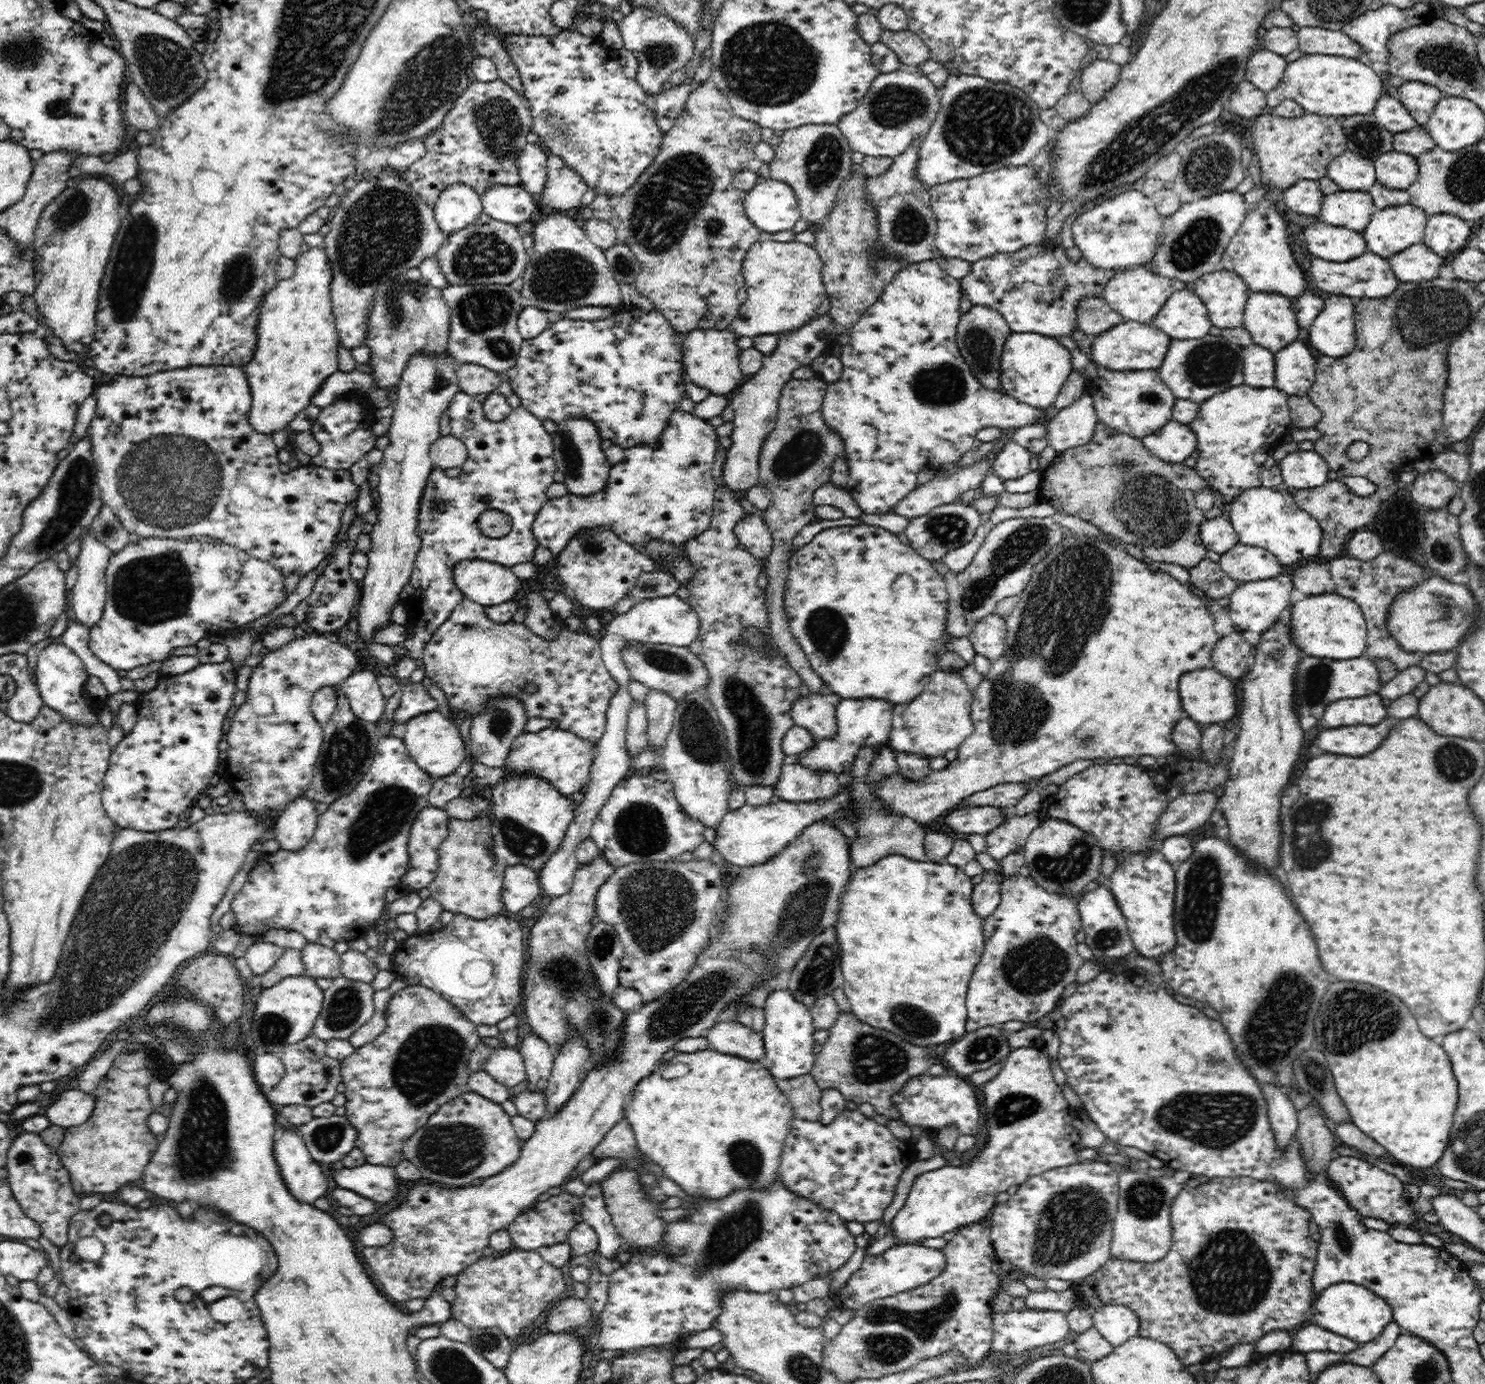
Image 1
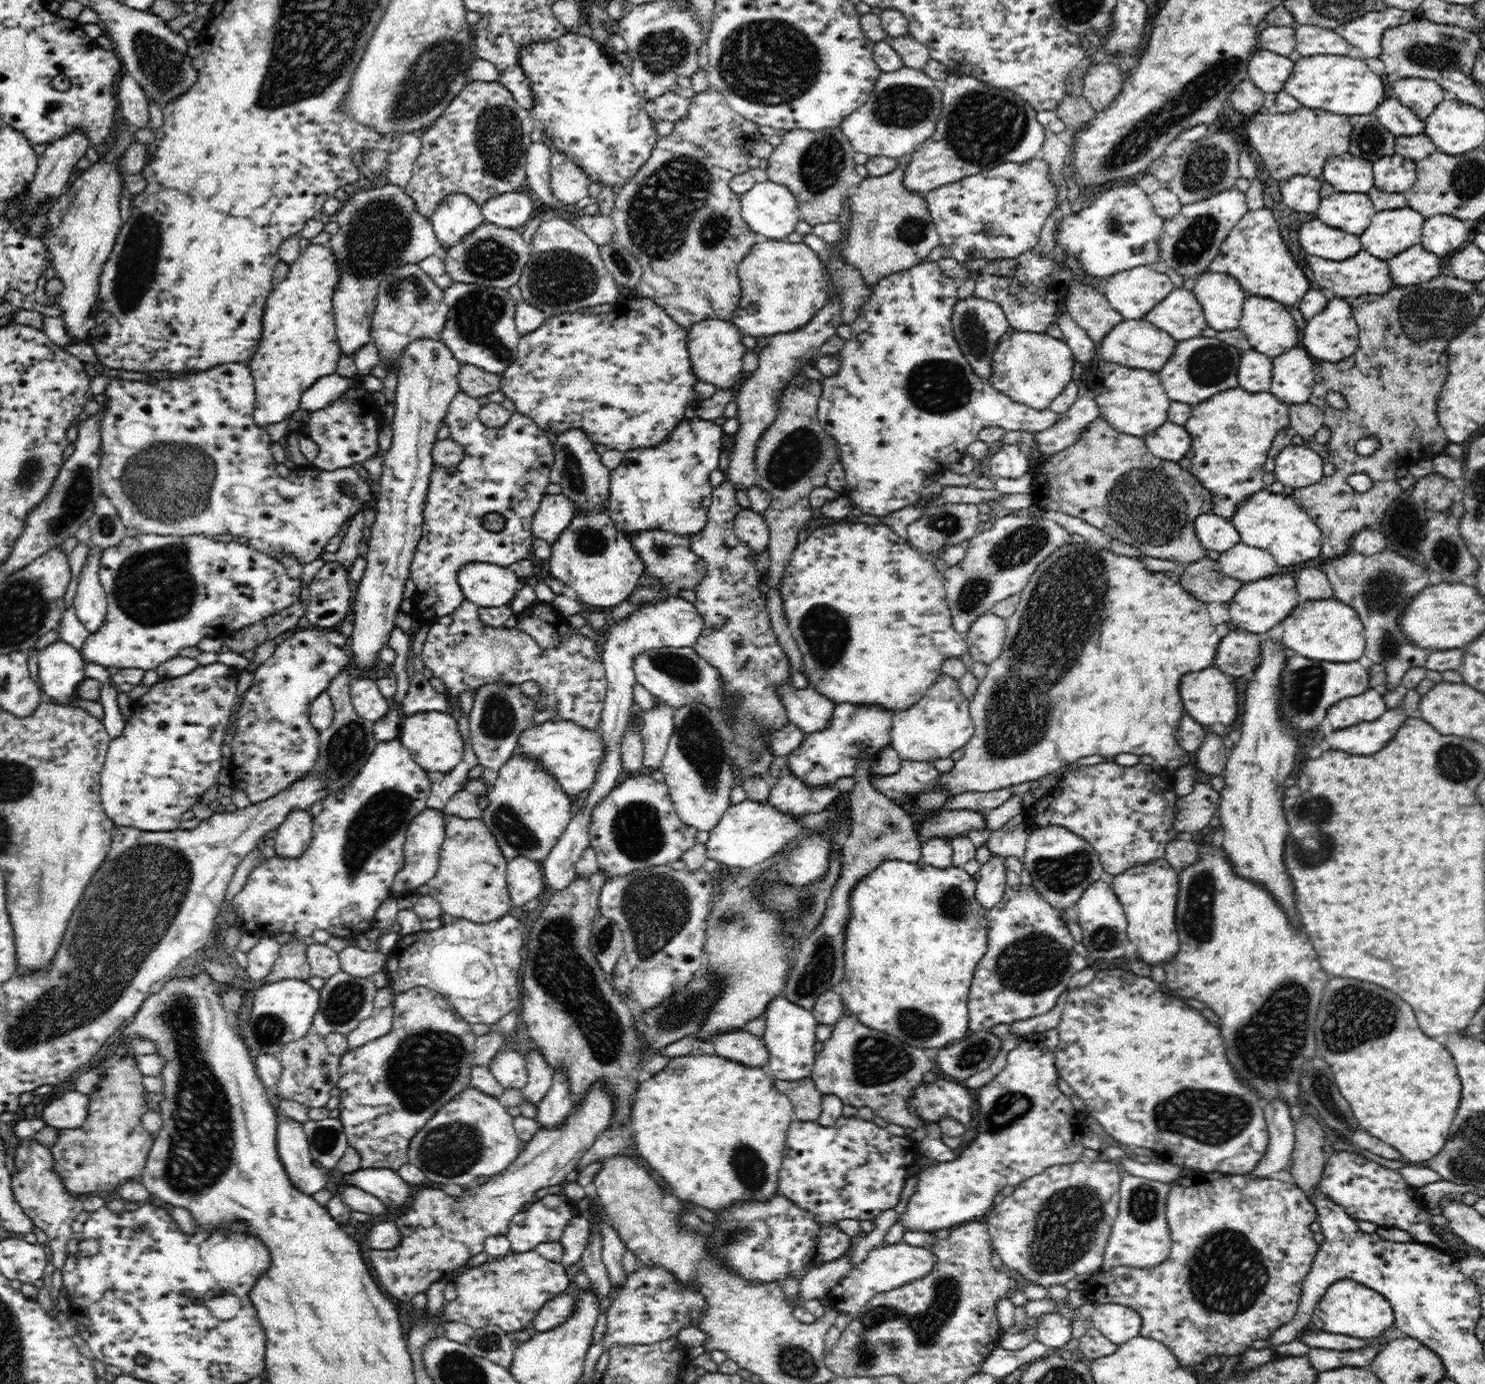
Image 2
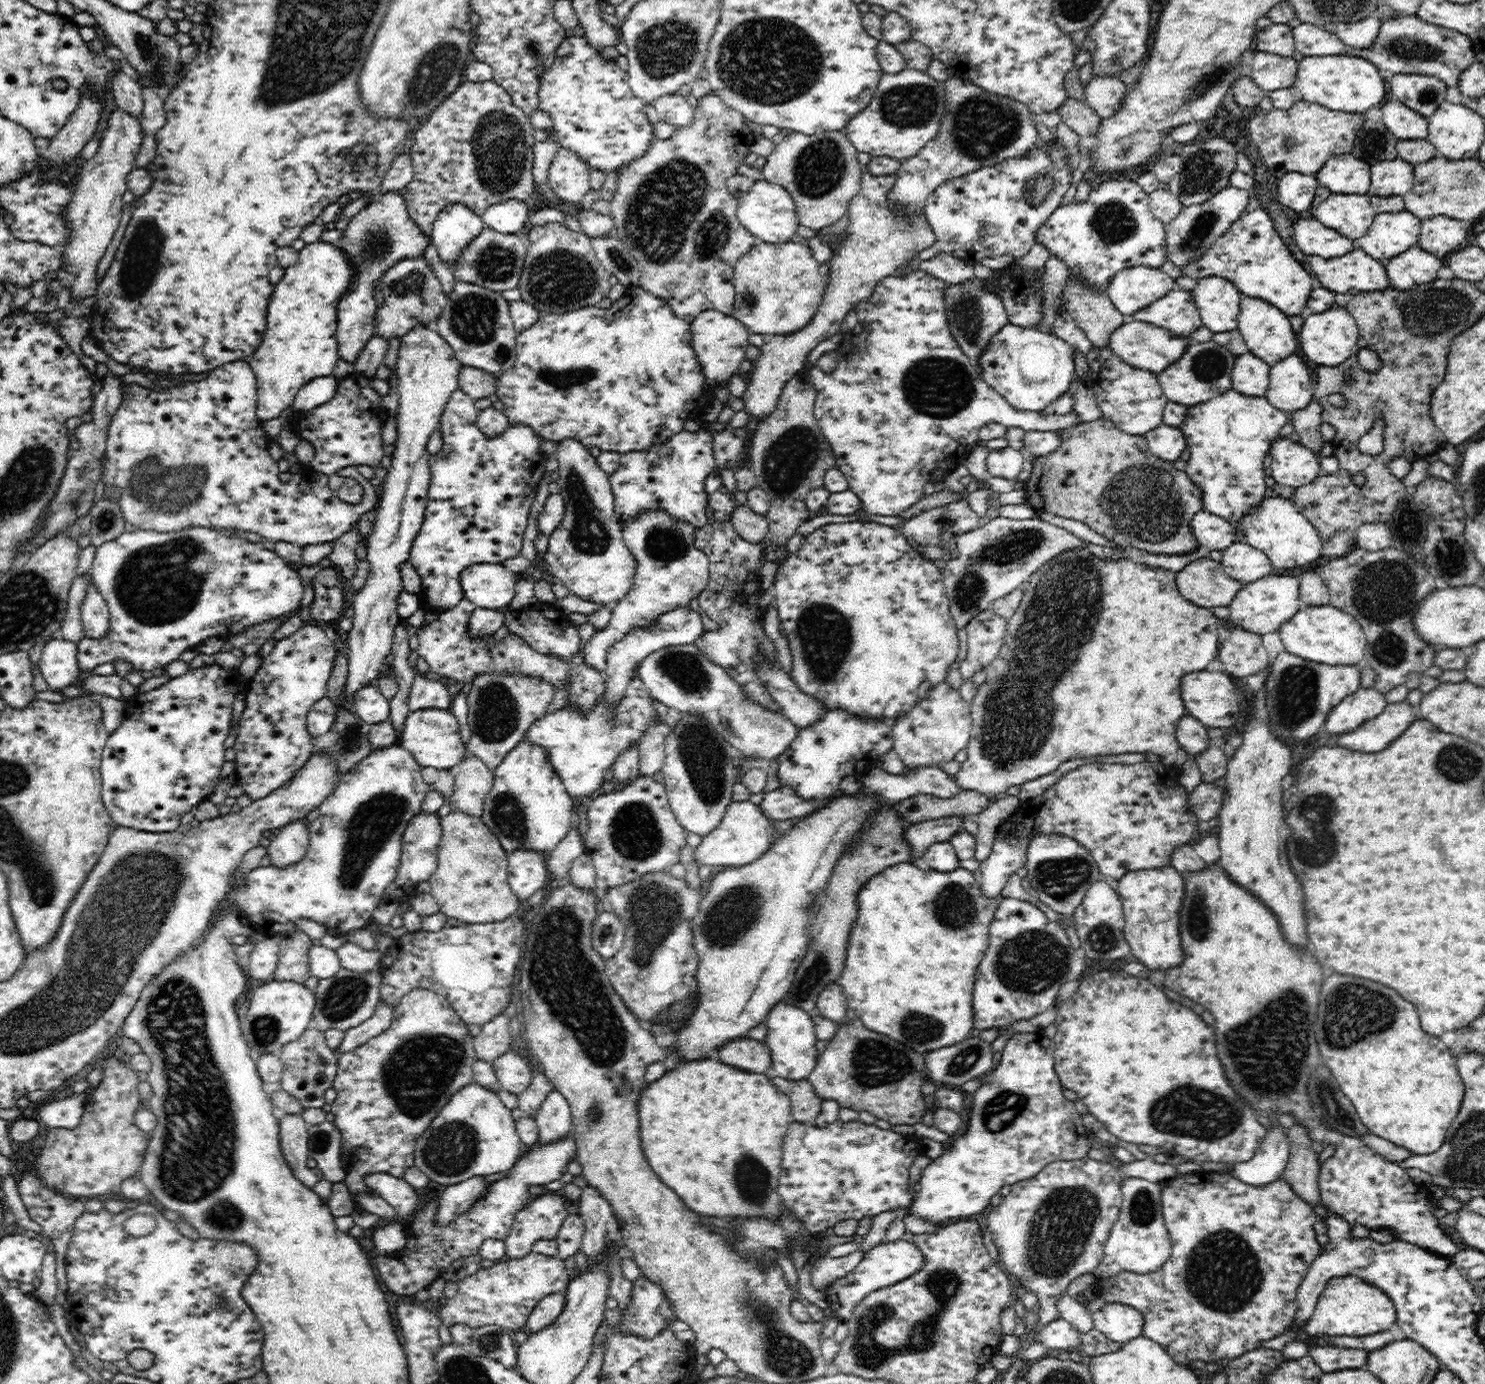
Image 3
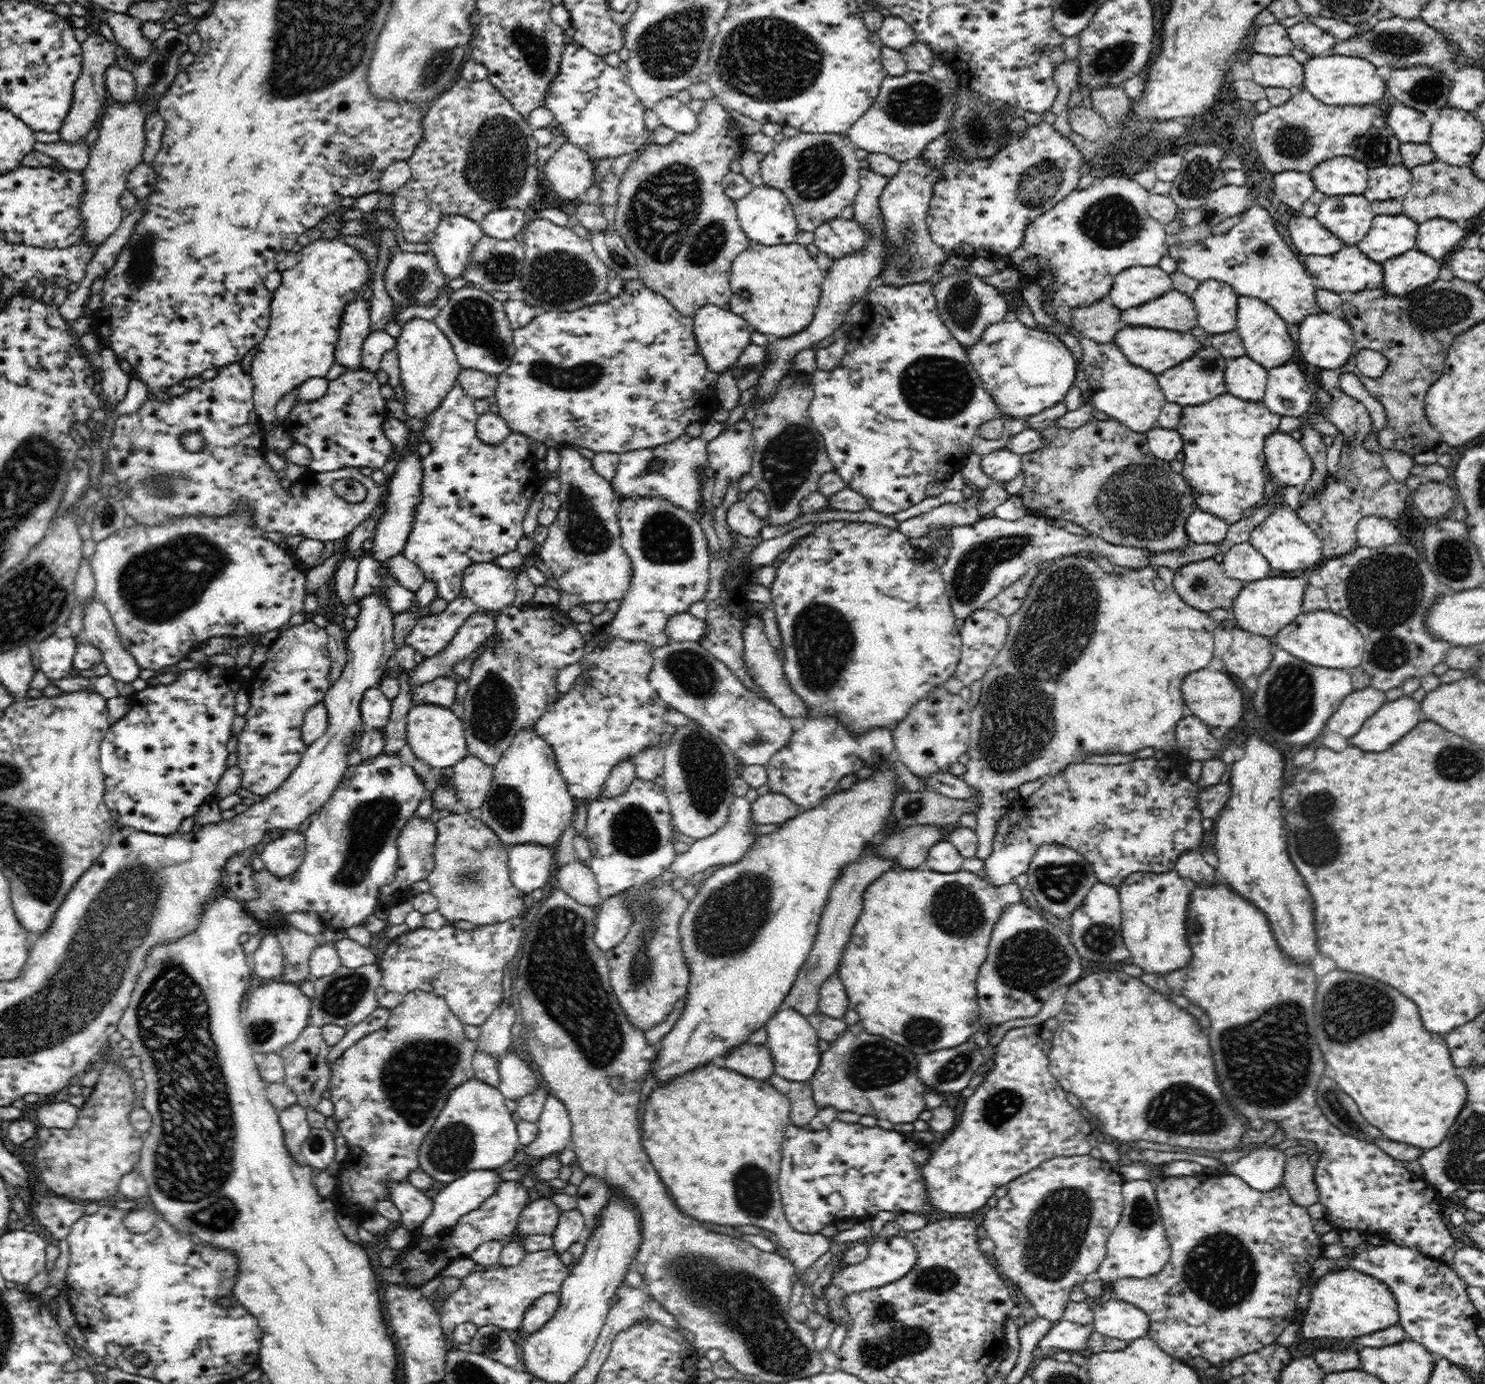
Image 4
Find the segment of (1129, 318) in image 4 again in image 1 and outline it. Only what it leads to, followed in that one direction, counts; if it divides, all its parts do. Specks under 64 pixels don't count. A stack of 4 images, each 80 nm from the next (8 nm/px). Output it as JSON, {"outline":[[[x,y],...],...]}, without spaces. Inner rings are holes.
{"outline":[[[1186,289],[1175,291],[1168,298],[1153,325],[1174,340],[1196,339],[1199,342],[1213,326],[1204,302]]]}

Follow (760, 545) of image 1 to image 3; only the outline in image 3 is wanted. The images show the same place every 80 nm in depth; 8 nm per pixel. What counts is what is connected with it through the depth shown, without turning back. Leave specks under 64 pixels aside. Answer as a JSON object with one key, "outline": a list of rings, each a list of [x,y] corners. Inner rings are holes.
{"outline":[[[746,504],[736,506],[736,510],[730,516],[730,523],[743,540],[754,545],[761,545],[769,531],[765,515],[754,512]]]}

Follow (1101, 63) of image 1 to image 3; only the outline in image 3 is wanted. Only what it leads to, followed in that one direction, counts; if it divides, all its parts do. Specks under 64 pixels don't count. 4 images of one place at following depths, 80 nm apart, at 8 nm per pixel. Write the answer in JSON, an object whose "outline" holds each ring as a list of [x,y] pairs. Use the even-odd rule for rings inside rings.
{"outline":[[[1093,75],[1085,86],[1085,101],[1102,119],[1108,118],[1120,108],[1126,91],[1126,84],[1114,75]]]}

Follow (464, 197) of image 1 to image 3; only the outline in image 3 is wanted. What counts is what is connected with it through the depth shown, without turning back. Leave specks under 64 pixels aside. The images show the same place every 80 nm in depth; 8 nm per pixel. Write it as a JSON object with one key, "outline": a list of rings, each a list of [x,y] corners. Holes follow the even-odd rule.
{"outline":[[[455,202],[443,208],[436,217],[431,230],[431,244],[438,251],[440,259],[454,268],[458,262],[457,256],[462,249],[471,243],[476,236],[484,230],[485,224],[480,215],[476,215],[472,209],[466,207],[466,203]]]}

